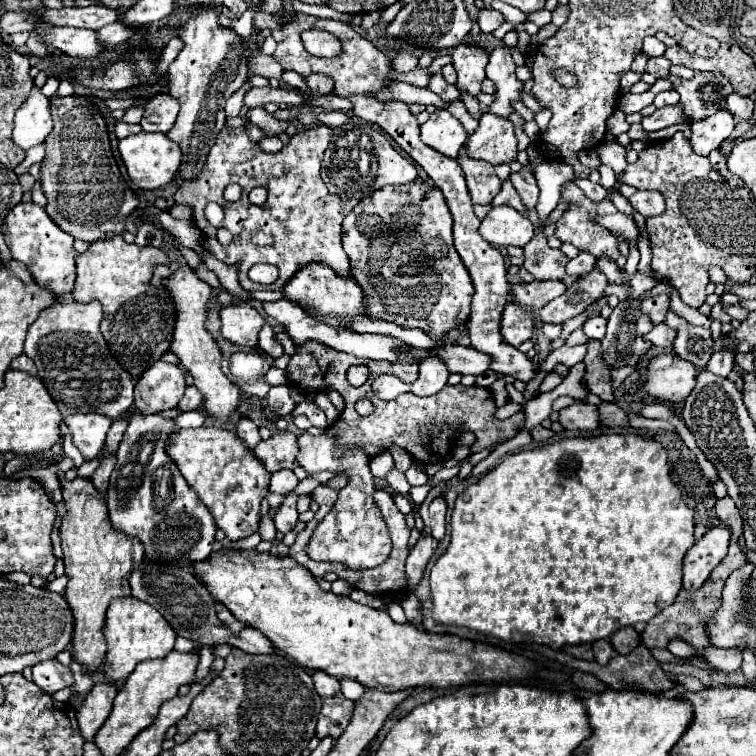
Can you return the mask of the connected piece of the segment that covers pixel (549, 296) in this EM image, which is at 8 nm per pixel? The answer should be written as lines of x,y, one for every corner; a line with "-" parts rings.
534,280
530,284
512,284
510,286
510,296
518,304
526,308
542,308
556,296
560,296
566,290
566,286
560,280

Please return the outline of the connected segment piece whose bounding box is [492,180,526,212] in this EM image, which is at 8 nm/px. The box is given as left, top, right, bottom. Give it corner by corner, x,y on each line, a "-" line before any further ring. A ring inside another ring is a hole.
510,180
502,182
502,190
500,190
500,192
494,196
494,200
492,200
492,206
500,206
500,204
512,206
512,208
516,208
518,212
526,212
526,206
522,204
522,200
520,200
520,196
518,196
518,192
516,192
516,188
512,186

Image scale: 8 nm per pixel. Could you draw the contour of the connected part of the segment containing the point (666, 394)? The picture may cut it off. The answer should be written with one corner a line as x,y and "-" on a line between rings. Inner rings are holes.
662,352
648,362
642,390
652,398
678,404
690,394
690,388
694,388
694,384
694,364
674,352

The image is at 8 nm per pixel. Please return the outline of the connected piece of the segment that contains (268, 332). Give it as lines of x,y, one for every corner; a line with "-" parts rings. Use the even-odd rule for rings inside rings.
264,324
262,330
260,330
260,334
258,334
258,348
264,350
272,358
278,358
278,356
284,354
282,346
274,340
274,330
272,330
270,324

